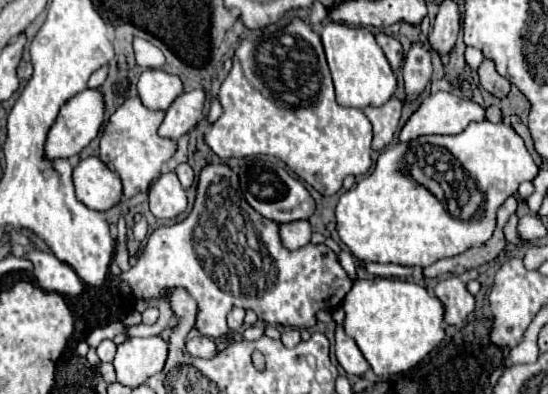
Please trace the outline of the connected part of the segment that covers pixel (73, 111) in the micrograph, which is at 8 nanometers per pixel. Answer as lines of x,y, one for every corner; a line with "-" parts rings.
84,90
78,96
70,98
66,106
62,106
62,112
58,114
58,120
48,132
46,144
44,144
44,156
48,160
56,158
78,158
78,154
96,138
100,126
104,122
104,100
98,90

